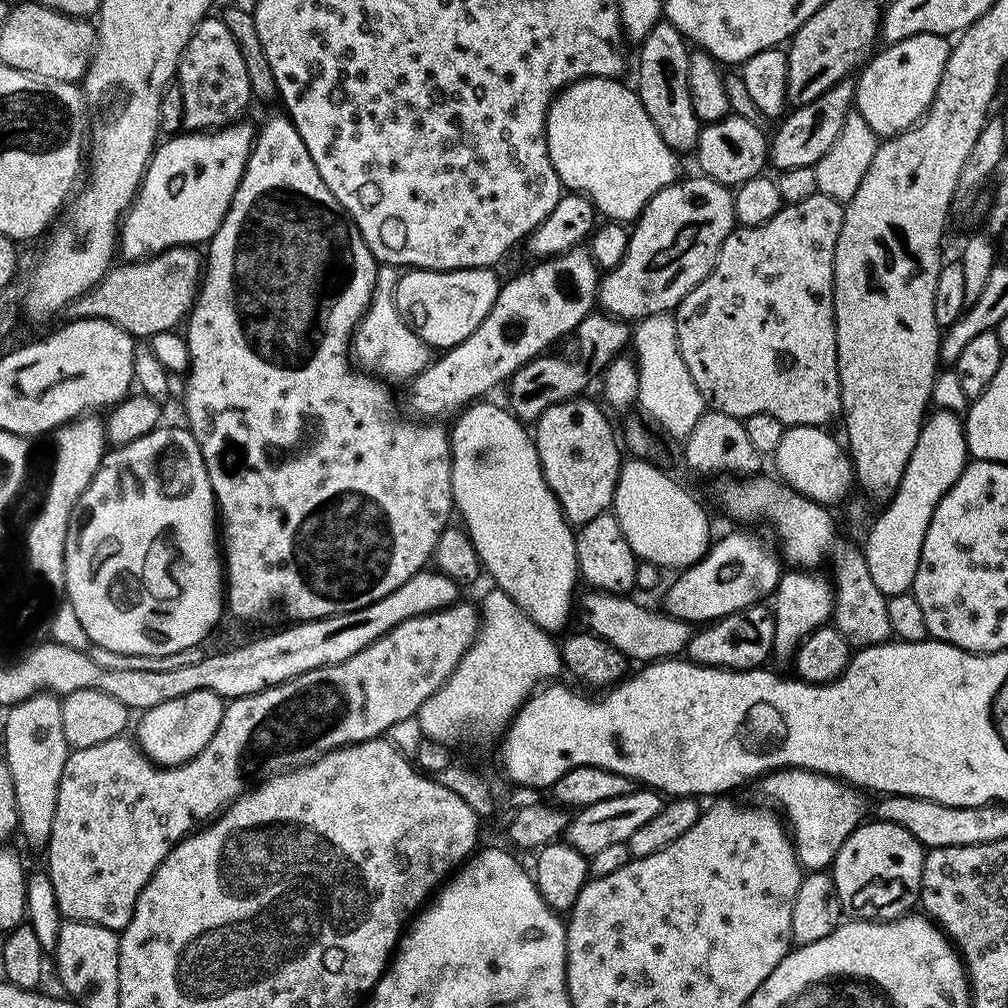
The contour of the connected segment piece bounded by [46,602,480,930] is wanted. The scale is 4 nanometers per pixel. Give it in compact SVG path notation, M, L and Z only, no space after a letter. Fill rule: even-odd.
M457 602L451 608L443 608L425 616L415 616L402 622L394 630L390 630L385 636L378 638L370 646L366 646L366 650L354 654L354 658L350 658L346 662L328 664L325 668L310 670L290 682L282 682L278 686L267 688L258 694L250 694L237 700L227 701L224 705L222 722L218 722L218 730L214 734L214 738L210 738L208 745L184 764L157 766L145 756L139 744L133 742L129 737L128 741L127 735L124 734L110 738L106 742L98 742L98 746L86 746L69 751L66 766L62 766L62 778L58 782L58 806L54 806L54 830L50 830L46 849L46 855L48 855L46 871L50 882L53 883L54 895L57 898L61 917L64 920L81 920L103 928L123 930L134 914L134 906L138 902L146 882L150 882L150 878L156 873L160 863L170 854L172 847L180 843L193 830L199 829L205 822L211 821L213 817L223 812L225 807L233 804L238 797L244 795L249 787L248 776L254 775L259 768L261 777L264 778L278 776L282 772L291 772L293 768L303 768L305 764L313 764L319 756L325 756L328 752L333 752L335 748L345 748L347 744L357 744L363 740L375 740L388 734L395 724L400 724L403 720L410 719L411 716L413 719L426 702L426 698L434 695L447 682L450 674L458 666L458 662L462 662L468 647L476 640L476 634L480 630L480 613L473 605L471 608L470 605L464 603Z

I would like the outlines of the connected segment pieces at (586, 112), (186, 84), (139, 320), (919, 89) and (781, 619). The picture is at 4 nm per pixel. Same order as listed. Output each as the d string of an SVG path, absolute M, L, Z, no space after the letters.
M587 76L562 89L548 108L546 146L561 185L569 193L587 198L591 207L609 221L632 222L658 190L681 179L681 157L662 142L662 134L658 134L654 122L650 122L650 114L646 114L640 97L629 85L627 88L620 82L607 76Z
M212 19L201 20L180 55L178 83L182 90L184 128L193 132L215 130L229 122L239 121L248 100L253 99L245 59L238 42L222 19Z
M185 246L158 252L146 260L120 262L108 269L108 273L98 281L86 294L82 294L73 304L68 305L66 312L73 320L106 319L116 323L118 327L135 338L151 338L156 334L173 331L176 323L183 321L192 311L193 303L198 295L198 285L202 280L202 256L195 247Z
M918 34L897 44L889 44L883 50L885 52L877 51L863 65L856 80L854 108L866 118L877 137L887 138L905 132L927 112L944 73L950 44L942 36Z
M788 570L781 575L776 591L770 597L770 607L774 618L774 642L772 643L773 653L778 657L795 657L796 647L803 642L805 637L814 630L825 627L832 618L832 597L834 595L833 585L827 575L819 576L821 573L816 570Z

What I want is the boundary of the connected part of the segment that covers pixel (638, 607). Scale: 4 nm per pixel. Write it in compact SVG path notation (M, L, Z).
M595 590L585 591L585 596L581 595L578 600L578 612L584 615L587 631L593 632L598 638L602 638L612 648L617 648L629 661L655 662L658 660L671 660L679 657L687 649L688 640L692 637L693 625L686 623L668 615L663 610L655 612L652 608L647 608L644 604L639 604L636 600L628 600L627 595L616 596L613 592L598 592Z

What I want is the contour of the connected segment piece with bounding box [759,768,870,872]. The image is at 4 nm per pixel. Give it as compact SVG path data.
M781 768L767 773L759 784L761 794L773 800L768 802L782 813L792 845L796 847L800 867L808 872L831 869L838 850L842 850L842 842L850 838L852 831L860 827L870 812L870 804L864 801L865 793L861 789L821 772L811 772L805 768Z

